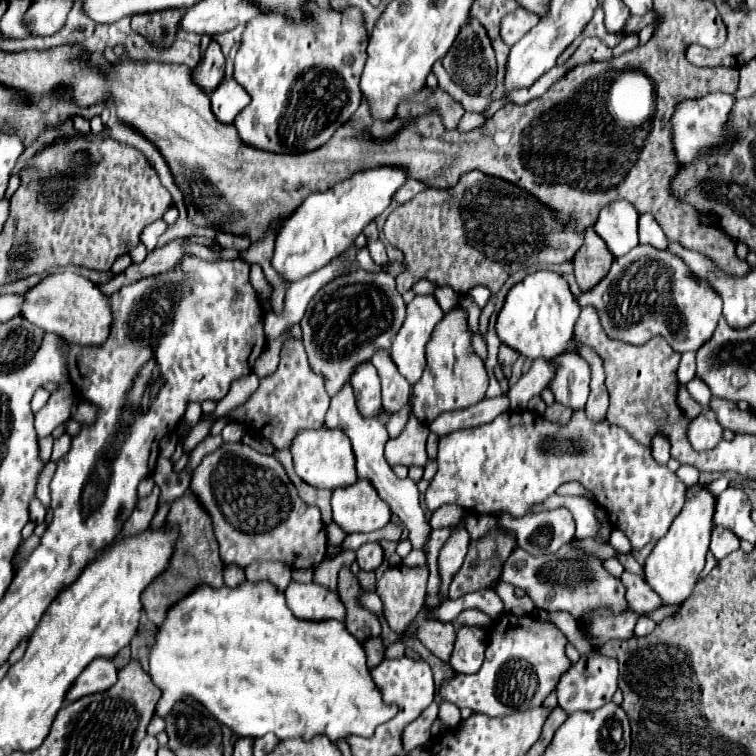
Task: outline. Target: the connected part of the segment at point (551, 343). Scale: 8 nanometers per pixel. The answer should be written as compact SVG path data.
M536 271L510 289L504 307L498 315L496 331L502 343L514 347L524 357L552 359L568 349L580 311L582 307L572 295L568 281L560 273Z

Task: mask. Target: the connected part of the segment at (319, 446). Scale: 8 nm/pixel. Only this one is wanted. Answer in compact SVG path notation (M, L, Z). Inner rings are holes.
M330 427L302 429L294 437L290 453L294 459L296 475L314 487L336 489L336 487L350 485L352 481L356 481L352 447L348 443L348 435L344 435L344 431L340 431L340 429L330 429Z

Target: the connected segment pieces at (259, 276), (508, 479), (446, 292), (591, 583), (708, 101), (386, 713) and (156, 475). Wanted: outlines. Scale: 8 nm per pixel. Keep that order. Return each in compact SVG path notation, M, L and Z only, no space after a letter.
M250 265L250 281L252 281L252 287L256 287L258 291L262 291L264 297L270 297L272 287L268 285L268 281L266 281L264 271L262 271L260 265Z
M504 411L492 423L440 437L438 473L430 481L424 501L428 509L438 509L444 503L456 503L466 511L486 515L510 513L512 517L524 517L534 505L544 503L550 495L554 495L554 491L566 481L580 481L588 491L592 491L596 503L606 511L612 525L626 533L632 549L642 549L646 543L662 539L674 517L684 507L686 485L668 467L658 465L648 447L640 447L640 443L636 443L628 431L620 427L588 421L584 411L574 411L570 423L564 427L530 411Z
M436 287L434 297L436 297L436 301L438 301L438 305L442 307L444 313L450 313L452 307L458 305L458 295L450 287Z
M564 545L558 553L540 557L534 557L524 549L516 547L504 563L500 579L518 589L524 589L538 609L570 611L574 619L580 619L580 615L596 607L612 607L614 611L622 611L628 607L624 599L624 585L620 583L620 579L606 573L602 561L574 551L568 545Z
M710 93L706 97L686 99L676 105L674 115L672 115L672 141L676 147L678 161L682 165L690 163L698 155L700 149L722 143L724 135L734 135L732 131L726 131L726 117L732 105L734 105L734 97L726 93Z
M244 579L238 587L222 585L218 589L214 589L210 585L198 585L194 591L184 595L178 603L174 603L166 611L164 623L156 629L156 633L152 635L152 643L148 645L148 663L150 663L152 681L162 689L162 697L156 705L156 715L168 715L178 701L182 701L184 697L194 697L196 701L200 701L208 709L208 713L214 719L218 719L222 725L230 727L240 737L262 737L266 733L274 733L280 739L292 739L292 737L310 739L318 733L326 733L330 737L330 741L336 741L340 737L346 739L348 735L370 737L380 723L392 719L398 713L398 709L394 705L386 705L382 701L382 695L380 695L378 687L374 687L374 681L372 681L370 671L366 667L366 655L364 655L362 643L358 643L358 639L352 633L348 633L344 623L334 621L334 619L306 621L306 619L294 617L284 601L284 593L278 591L270 581L252 583L252 581Z
M158 457L156 469L152 473L152 479L156 481L156 485L160 487L160 501L162 503L172 503L176 501L188 487L190 487L190 471L172 471L172 463L166 457Z

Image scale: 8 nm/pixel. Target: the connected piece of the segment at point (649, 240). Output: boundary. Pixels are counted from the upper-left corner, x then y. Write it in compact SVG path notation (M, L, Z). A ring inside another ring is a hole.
M644 213L640 217L640 243L652 245L656 249L666 249L668 247L668 237L664 235L664 231L656 223L656 219L648 213Z

